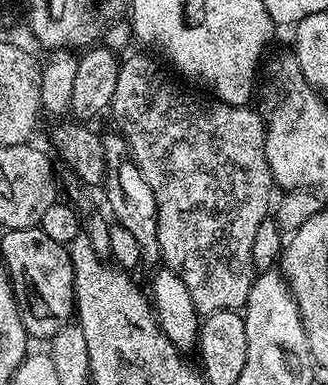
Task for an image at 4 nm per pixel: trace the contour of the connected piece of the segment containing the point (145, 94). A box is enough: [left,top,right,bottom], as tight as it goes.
[111,54,275,316]

